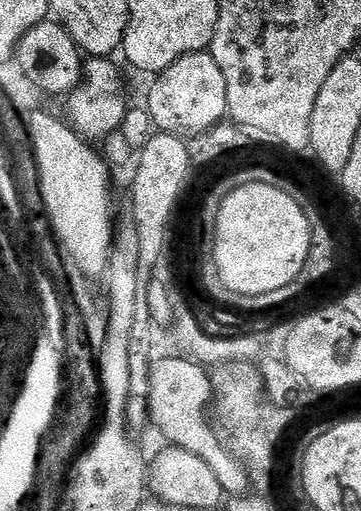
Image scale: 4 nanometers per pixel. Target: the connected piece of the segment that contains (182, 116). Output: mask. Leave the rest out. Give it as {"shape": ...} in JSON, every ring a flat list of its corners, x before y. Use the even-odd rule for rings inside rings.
{"shape":[[212,52,183,55,183,59,175,59,171,67,156,74,152,81,147,108,156,132,190,139,226,120,229,111,227,79,223,79,223,71,219,71,219,63,215,63]]}

